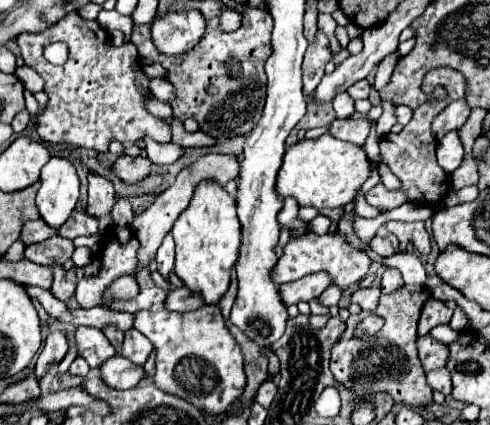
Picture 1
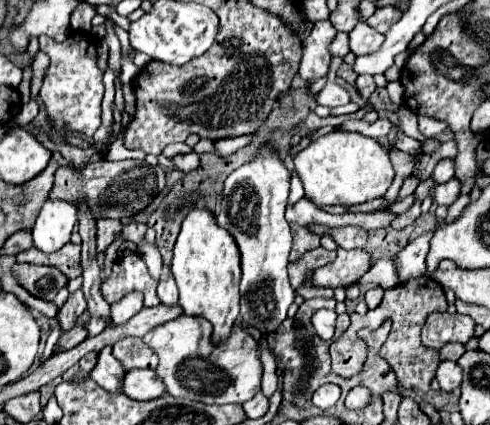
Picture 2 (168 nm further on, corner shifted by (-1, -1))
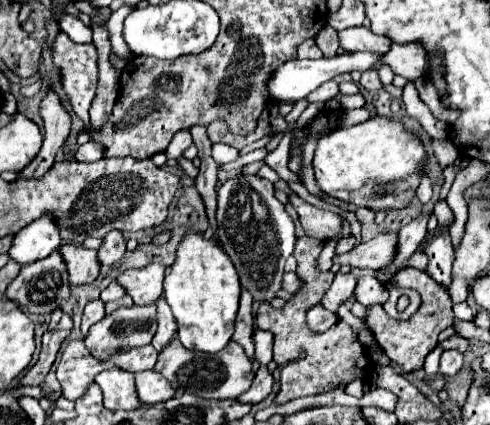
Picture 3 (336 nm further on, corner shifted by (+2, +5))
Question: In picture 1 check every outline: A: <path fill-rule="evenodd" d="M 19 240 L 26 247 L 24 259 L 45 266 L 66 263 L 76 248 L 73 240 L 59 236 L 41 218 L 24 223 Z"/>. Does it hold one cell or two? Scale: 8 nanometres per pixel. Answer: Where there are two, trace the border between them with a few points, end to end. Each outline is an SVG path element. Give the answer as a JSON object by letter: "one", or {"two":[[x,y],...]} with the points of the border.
{"A":{"two":[[56,234],[39,242],[29,244],[26,248]]}}

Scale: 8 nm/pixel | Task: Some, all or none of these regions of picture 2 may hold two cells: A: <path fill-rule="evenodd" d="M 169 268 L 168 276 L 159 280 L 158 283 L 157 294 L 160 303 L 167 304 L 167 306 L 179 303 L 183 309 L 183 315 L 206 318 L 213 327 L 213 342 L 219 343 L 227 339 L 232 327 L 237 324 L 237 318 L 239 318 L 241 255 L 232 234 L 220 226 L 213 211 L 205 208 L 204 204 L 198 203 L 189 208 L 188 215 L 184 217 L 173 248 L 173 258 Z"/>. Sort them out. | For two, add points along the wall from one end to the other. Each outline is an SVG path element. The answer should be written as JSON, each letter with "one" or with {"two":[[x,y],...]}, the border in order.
{"A":{"two":[[170,271],[176,284],[179,302]]}}

